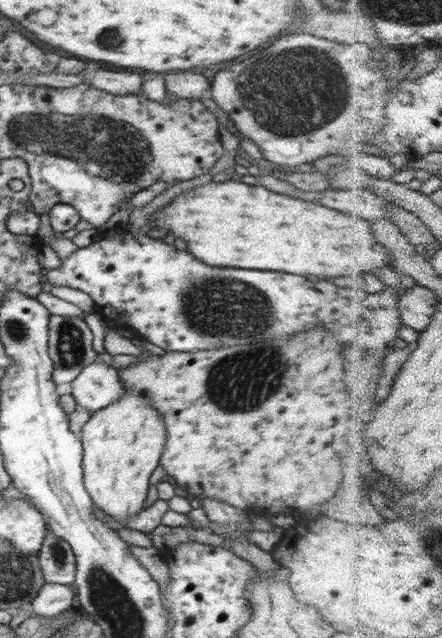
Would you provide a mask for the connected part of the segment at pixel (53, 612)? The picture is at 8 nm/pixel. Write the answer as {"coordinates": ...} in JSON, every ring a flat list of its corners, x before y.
{"coordinates":[[45,583,32,600,30,608,35,615,55,617,63,611,73,610,76,600,77,595,69,585]]}

